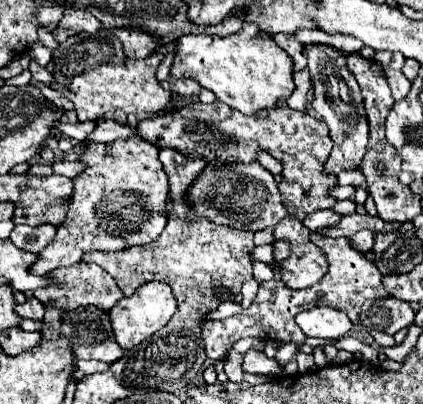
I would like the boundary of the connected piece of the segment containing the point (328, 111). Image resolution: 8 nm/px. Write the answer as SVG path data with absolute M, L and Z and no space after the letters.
M305 45L309 59L309 73L313 83L313 109L327 123L329 137L333 139L333 149L327 159L327 171L341 173L345 169L357 169L367 147L369 127L367 115L361 99L361 89L355 81L355 75L347 69L347 53L331 45Z

